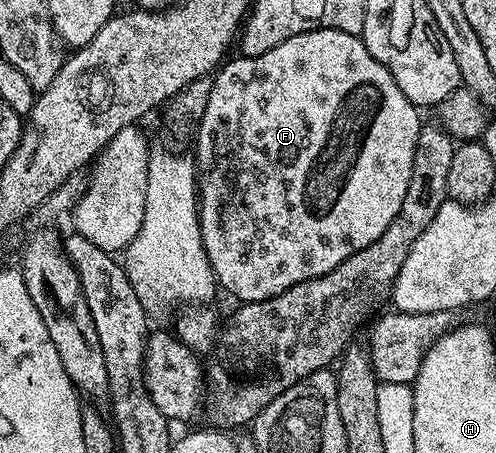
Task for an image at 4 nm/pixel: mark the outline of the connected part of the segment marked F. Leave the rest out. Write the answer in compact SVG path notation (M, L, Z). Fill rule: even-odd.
M320 28L295 34L287 38L287 42L279 42L275 50L267 50L267 54L238 55L236 59L233 61L230 59L212 77L213 85L207 88L205 108L199 117L201 125L198 128L196 125L195 128L195 136L197 132L195 159L196 171L199 173L201 233L207 258L211 262L211 270L218 285L224 291L226 288L241 304L251 304L282 296L293 286L299 286L303 282L333 272L335 266L347 262L347 258L371 246L380 238L383 230L391 226L395 214L399 214L403 198L407 198L407 186L411 182L411 170L415 162L415 150L419 142L423 117L417 105L409 101L403 90L399 90L395 78L391 78L391 74L378 60L371 58L361 37L352 36L343 30Z

